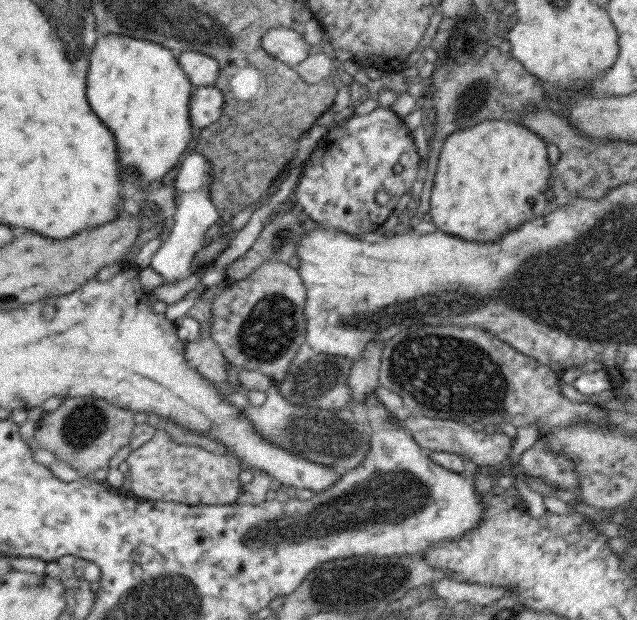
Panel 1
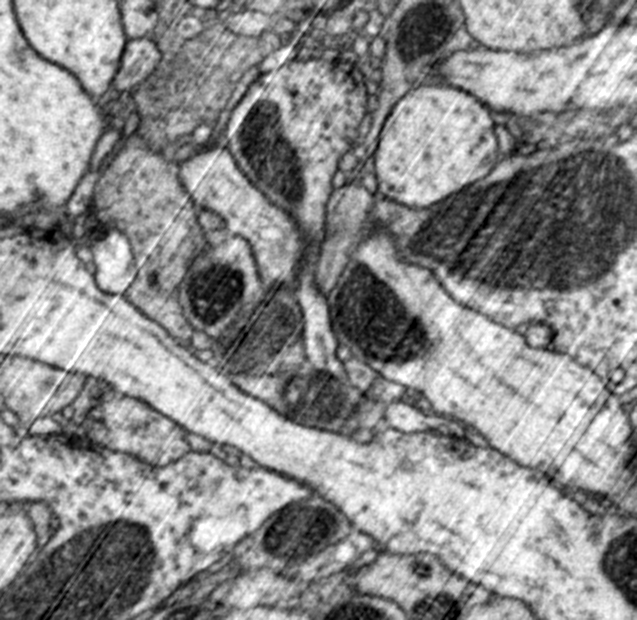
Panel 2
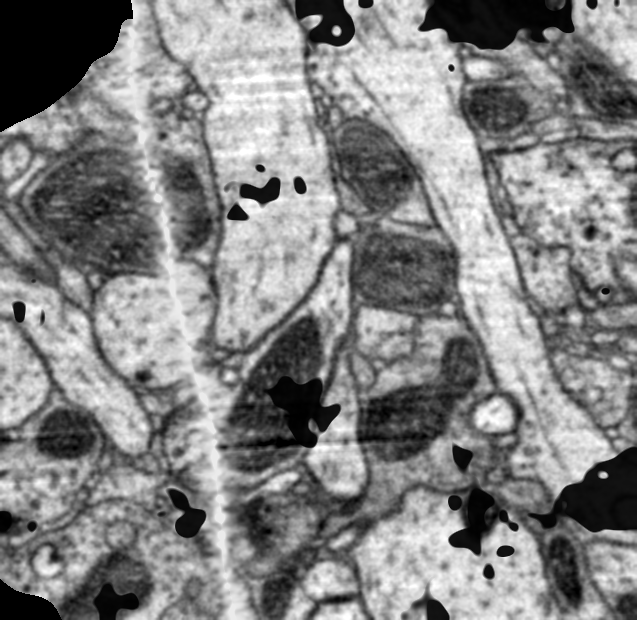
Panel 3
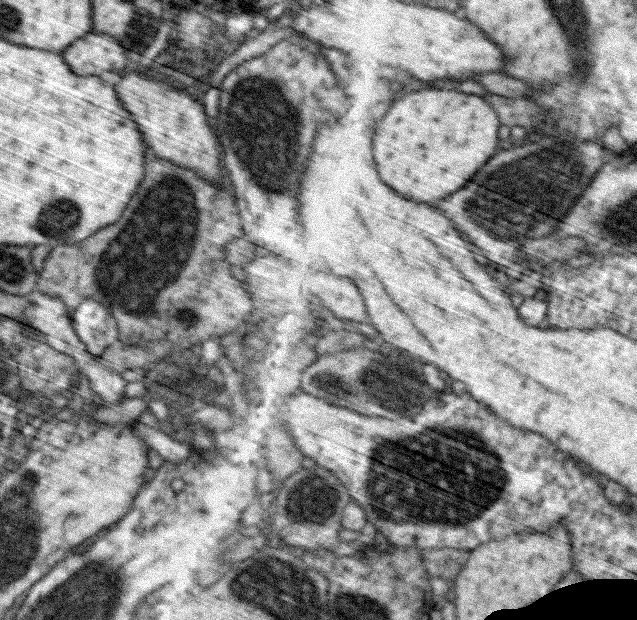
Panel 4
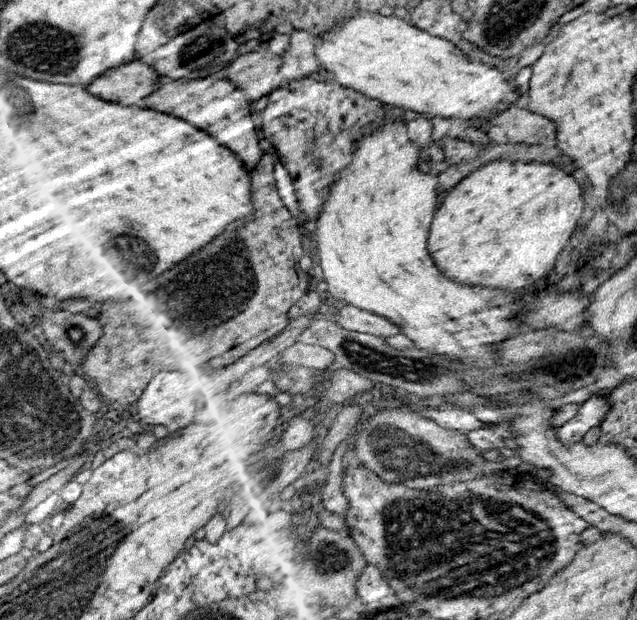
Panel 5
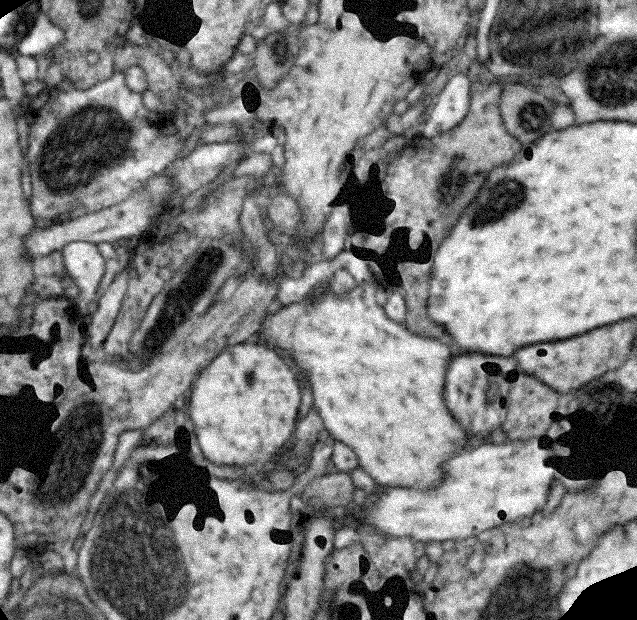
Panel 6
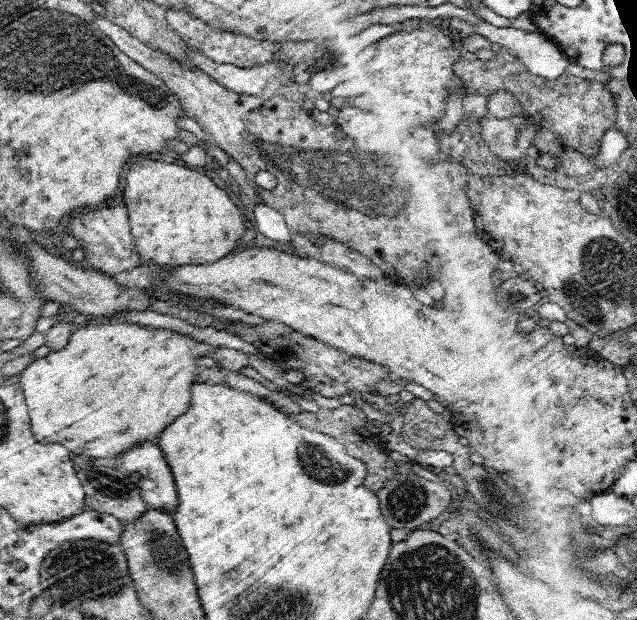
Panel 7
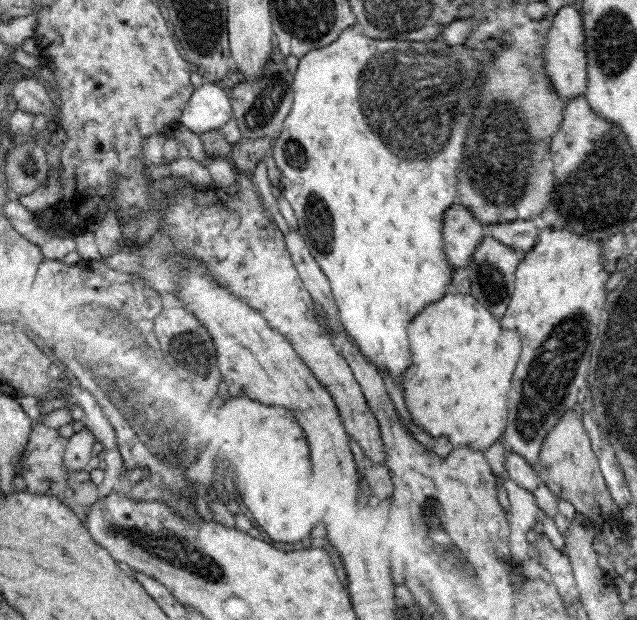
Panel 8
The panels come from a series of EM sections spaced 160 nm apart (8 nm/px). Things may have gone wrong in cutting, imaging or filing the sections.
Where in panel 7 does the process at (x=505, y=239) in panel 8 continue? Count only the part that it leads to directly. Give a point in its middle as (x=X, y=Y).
(x=14, y=583)

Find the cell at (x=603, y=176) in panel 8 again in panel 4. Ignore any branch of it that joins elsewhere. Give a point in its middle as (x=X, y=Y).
(x=124, y=7)

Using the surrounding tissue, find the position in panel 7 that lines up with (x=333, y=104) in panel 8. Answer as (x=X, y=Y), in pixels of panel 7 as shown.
(x=342, y=534)

